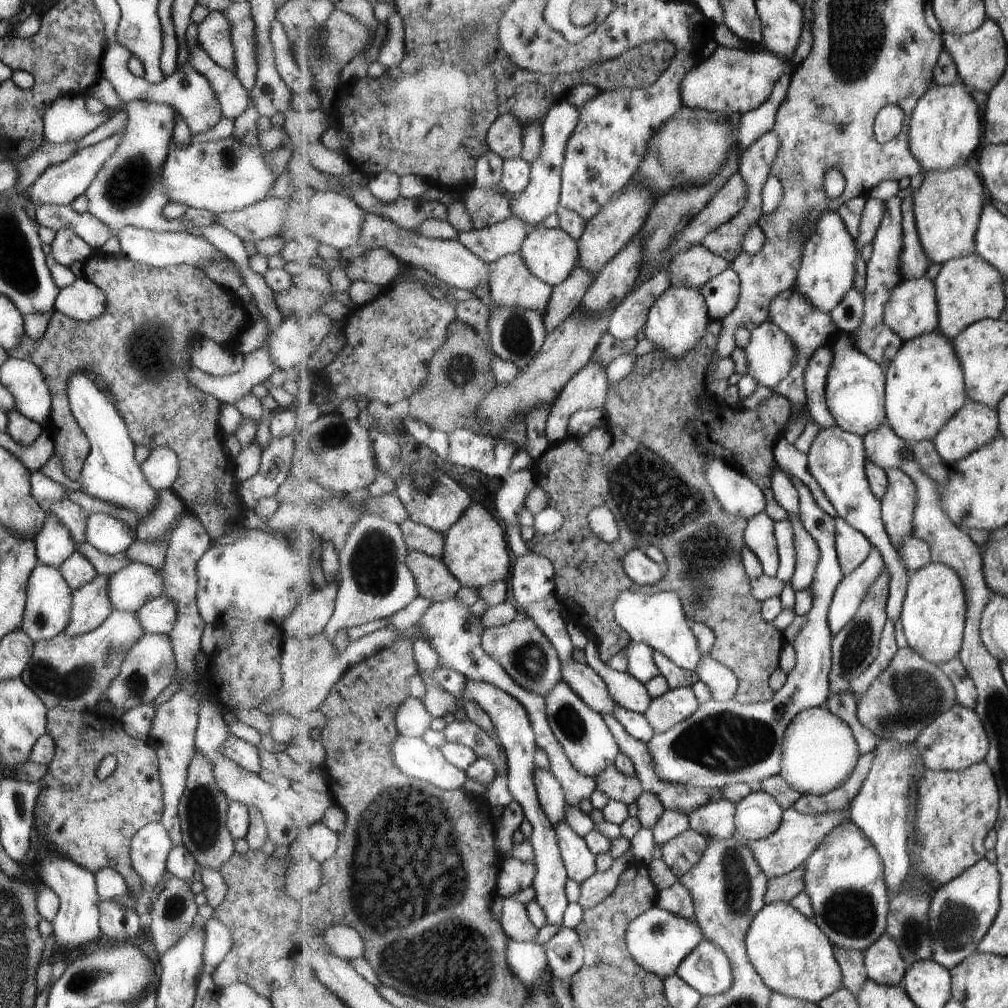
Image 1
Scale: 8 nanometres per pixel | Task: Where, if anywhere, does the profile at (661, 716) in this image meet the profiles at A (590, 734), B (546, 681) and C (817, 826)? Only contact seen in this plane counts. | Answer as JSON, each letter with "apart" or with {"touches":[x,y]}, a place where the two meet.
{"A":"apart","B":"apart","C":"apart"}

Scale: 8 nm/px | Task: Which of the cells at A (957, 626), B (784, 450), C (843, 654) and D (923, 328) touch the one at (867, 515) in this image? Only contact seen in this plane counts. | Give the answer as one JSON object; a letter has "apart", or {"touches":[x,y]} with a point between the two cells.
{"A":{"touches":[905,596]},"B":{"touches":[820,485]},"C":{"touches":[889,592]},"D":"apart"}

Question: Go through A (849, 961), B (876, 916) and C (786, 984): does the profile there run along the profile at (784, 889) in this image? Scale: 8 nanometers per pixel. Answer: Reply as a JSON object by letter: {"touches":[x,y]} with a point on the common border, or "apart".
{"A":"apart","B":{"touches":[803,876]},"C":{"touches":[778,901]}}

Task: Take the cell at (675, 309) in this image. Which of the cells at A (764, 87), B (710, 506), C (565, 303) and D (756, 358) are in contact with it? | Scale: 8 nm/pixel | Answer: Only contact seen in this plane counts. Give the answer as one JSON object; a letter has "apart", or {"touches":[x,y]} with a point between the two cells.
{"A":"apart","B":{"touches":[689,350]},"C":"apart","D":"apart"}

